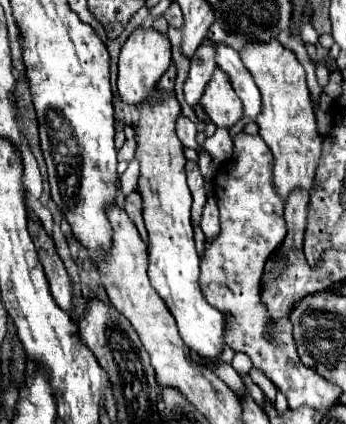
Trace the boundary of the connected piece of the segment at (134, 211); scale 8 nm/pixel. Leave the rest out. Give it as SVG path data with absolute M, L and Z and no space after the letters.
M132 191L128 197L126 197L126 205L124 205L128 217L134 221L134 225L138 227L142 239L146 241L146 229L144 229L144 221L142 221L142 205L140 205L140 195L136 191Z

